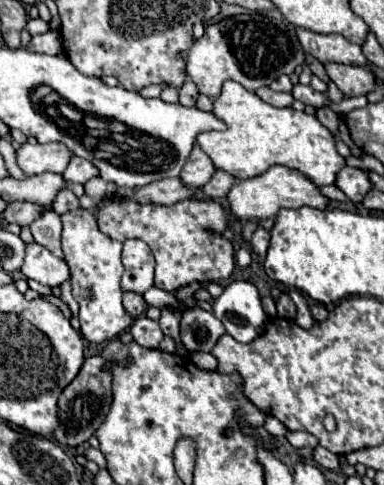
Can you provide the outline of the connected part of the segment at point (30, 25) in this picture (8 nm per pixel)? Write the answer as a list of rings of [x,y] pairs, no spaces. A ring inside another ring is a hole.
[[[41,17],[38,19],[29,19],[29,21],[27,21],[27,27],[25,27],[25,29],[27,29],[31,35],[37,35],[37,33],[45,33],[45,31],[48,31],[50,28],[50,23],[43,21]]]

